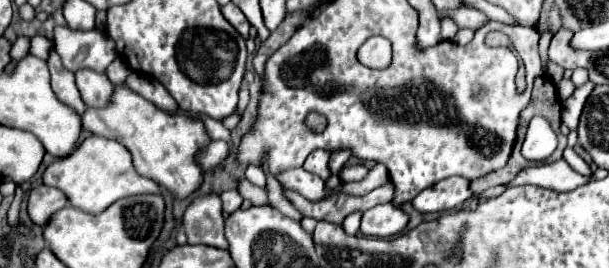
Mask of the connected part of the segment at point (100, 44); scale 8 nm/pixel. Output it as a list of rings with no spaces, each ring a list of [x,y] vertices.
[[[59,25],[53,31],[53,41],[63,65],[71,71],[79,67],[91,67],[99,69],[99,73],[105,73],[109,61],[117,59],[115,41],[97,29],[75,31],[67,25]]]

